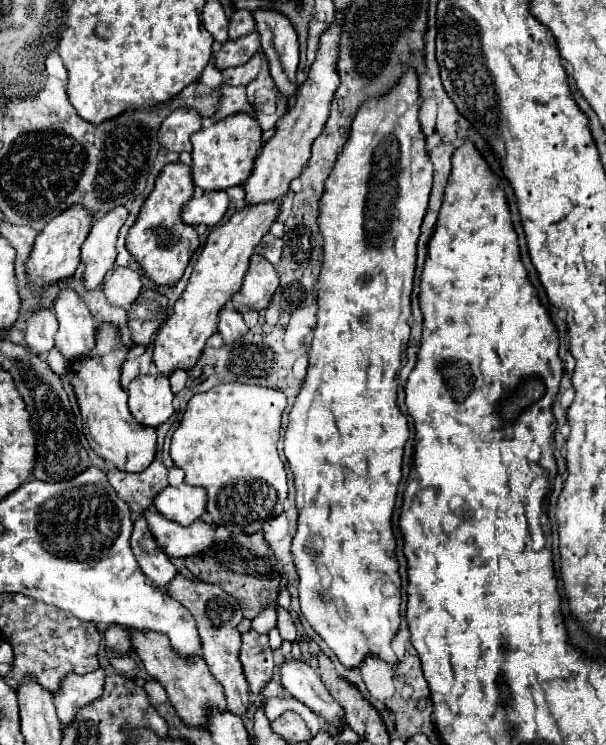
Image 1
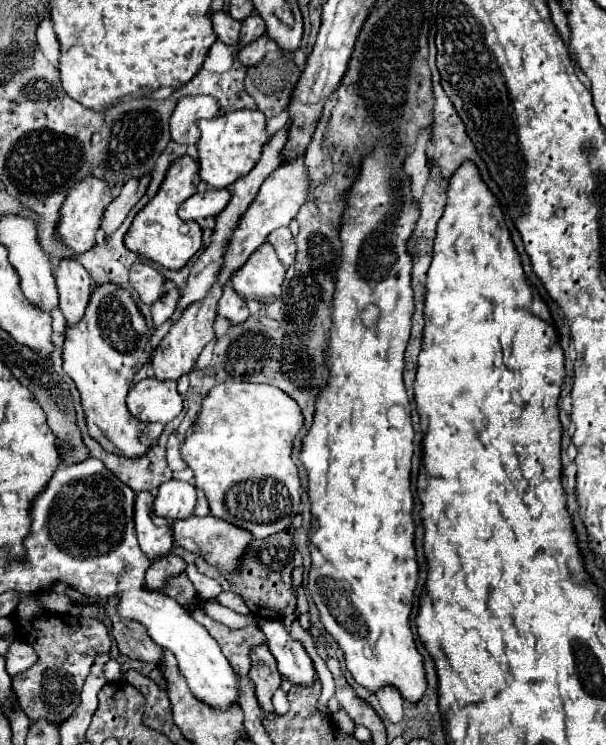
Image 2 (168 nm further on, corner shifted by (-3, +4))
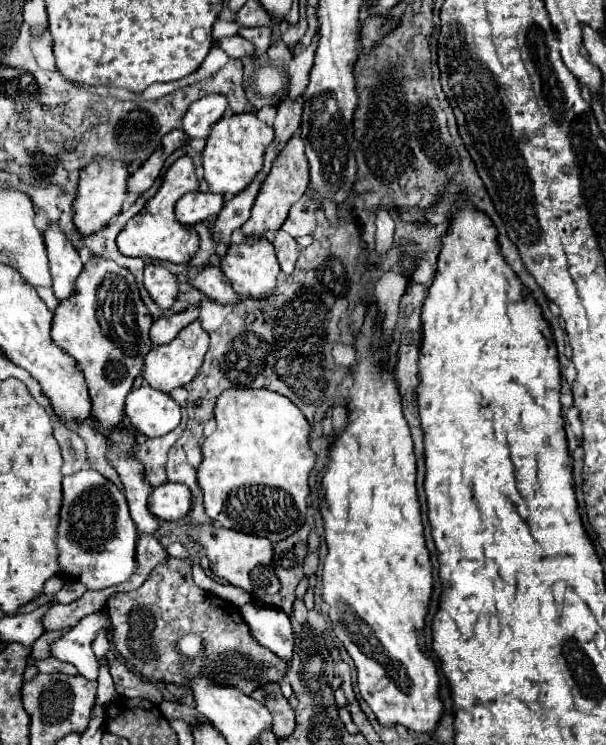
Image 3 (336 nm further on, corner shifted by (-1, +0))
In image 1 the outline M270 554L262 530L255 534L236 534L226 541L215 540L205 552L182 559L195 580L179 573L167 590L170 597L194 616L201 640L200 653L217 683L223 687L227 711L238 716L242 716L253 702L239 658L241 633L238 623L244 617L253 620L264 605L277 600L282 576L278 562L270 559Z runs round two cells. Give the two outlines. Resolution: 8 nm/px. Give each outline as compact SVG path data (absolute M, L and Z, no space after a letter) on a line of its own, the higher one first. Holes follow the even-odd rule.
M263 531L255 534L236 534L226 541L217 541L203 553L190 555L182 561L195 580L203 583L215 584L225 593L233 595L241 604L243 618L253 620L260 613L262 607L268 603L275 603L279 594L280 576L279 564L270 559L271 550L263 538Z
M181 573L172 581L167 594L184 605L194 616L201 640L200 653L217 683L223 687L227 711L242 716L251 706L253 697L239 658L241 633L238 630L238 623L243 619L241 604L233 598L233 595L225 593L221 587L191 580Z

